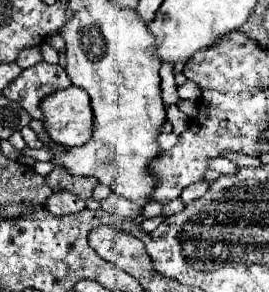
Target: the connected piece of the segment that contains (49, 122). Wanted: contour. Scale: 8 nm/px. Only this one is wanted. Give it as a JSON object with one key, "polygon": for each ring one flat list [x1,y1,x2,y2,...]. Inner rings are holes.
{"polygon":[[66,88,42,100,44,128,50,138,64,146,82,146,94,132,94,110,82,88]]}

